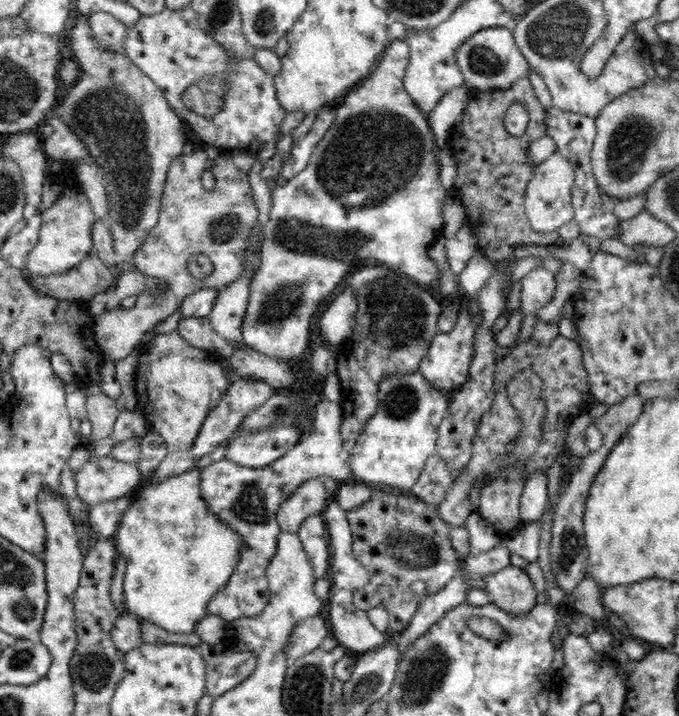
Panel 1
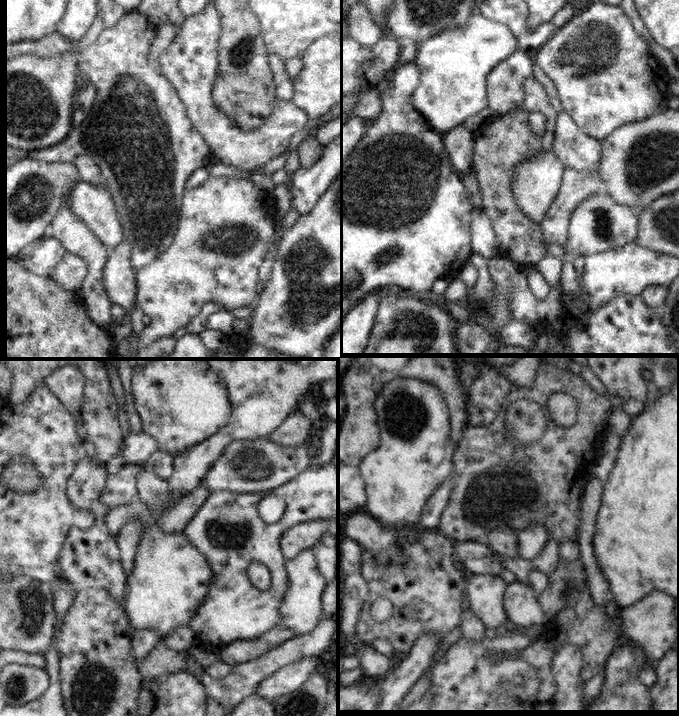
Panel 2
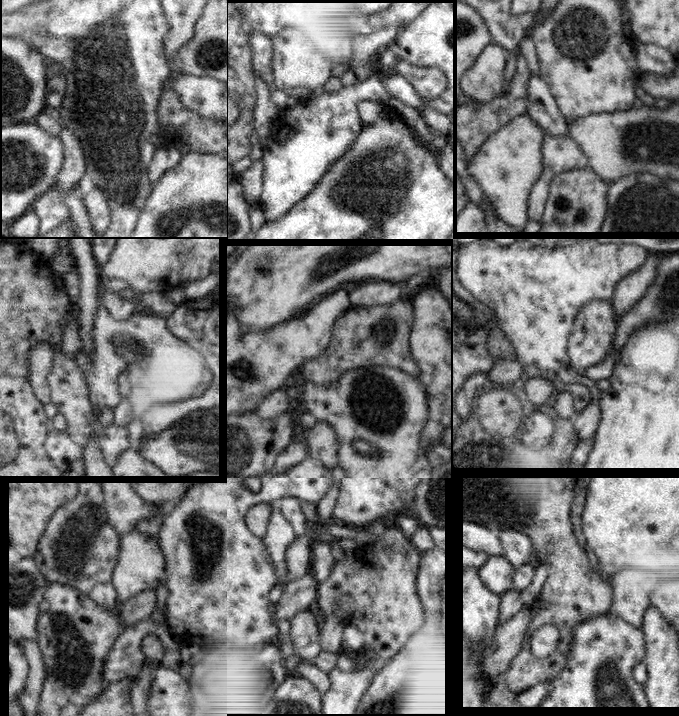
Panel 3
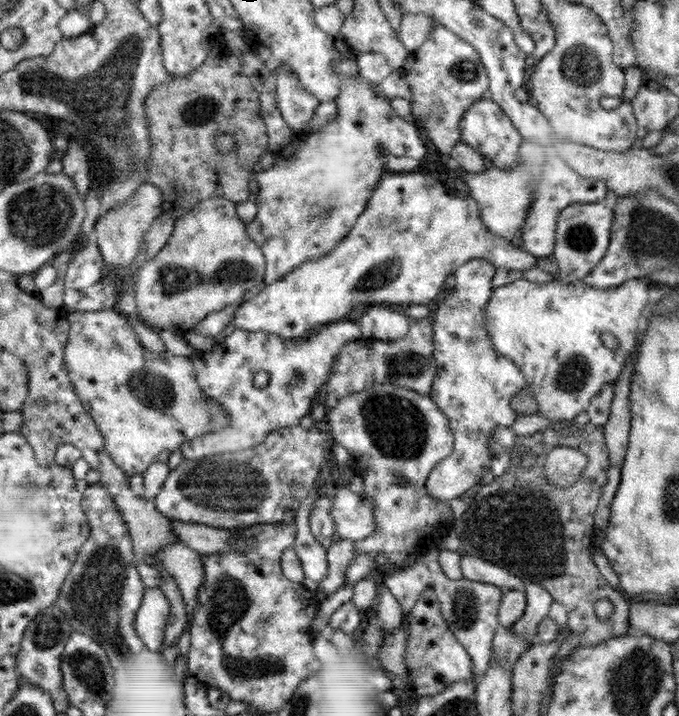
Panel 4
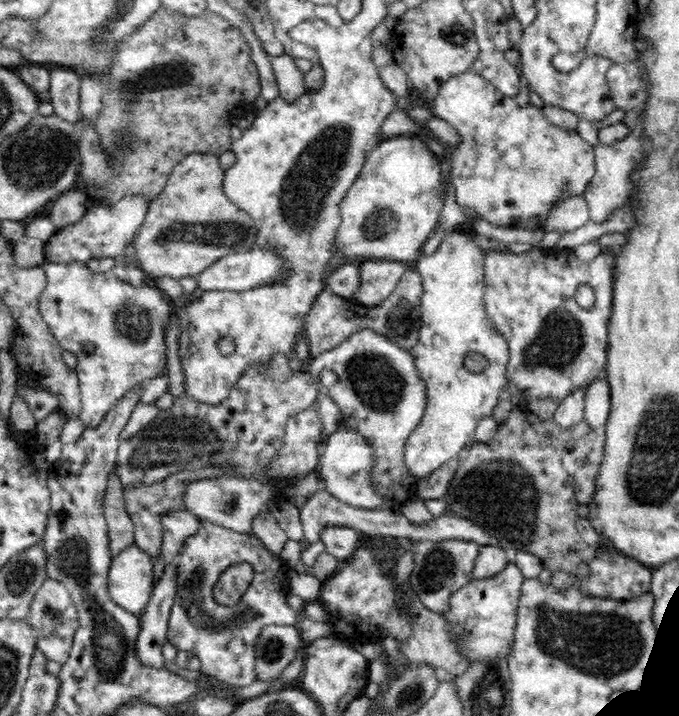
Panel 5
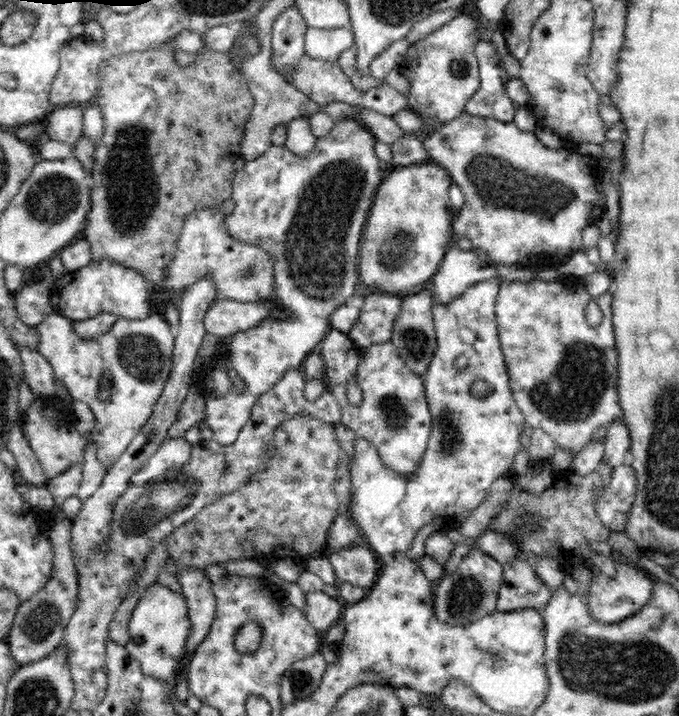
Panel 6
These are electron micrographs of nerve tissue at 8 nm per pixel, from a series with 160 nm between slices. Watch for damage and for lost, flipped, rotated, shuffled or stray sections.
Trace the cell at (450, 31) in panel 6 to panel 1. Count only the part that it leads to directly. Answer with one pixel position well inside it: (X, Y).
(433, 70)

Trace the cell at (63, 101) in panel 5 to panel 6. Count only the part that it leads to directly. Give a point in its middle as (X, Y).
(65, 124)

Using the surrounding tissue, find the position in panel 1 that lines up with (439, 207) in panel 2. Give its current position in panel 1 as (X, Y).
(421, 186)

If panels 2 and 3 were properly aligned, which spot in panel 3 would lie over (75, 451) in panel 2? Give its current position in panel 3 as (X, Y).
(47, 422)

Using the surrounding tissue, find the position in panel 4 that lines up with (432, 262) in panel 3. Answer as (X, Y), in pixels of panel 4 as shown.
(450, 289)

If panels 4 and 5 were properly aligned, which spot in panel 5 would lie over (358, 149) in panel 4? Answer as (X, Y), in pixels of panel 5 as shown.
(348, 110)

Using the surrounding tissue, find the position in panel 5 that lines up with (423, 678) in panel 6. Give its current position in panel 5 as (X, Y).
(396, 643)

